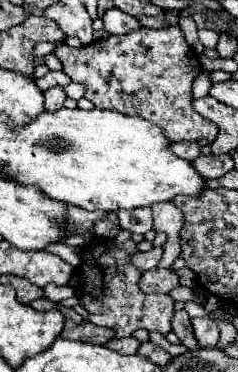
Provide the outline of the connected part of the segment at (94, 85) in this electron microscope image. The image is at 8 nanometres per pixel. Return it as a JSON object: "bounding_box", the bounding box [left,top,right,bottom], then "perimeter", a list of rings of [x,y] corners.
{"bounding_box":[53,25,217,143],"perimeter":[[[177,25],[167,29],[141,27],[133,33],[109,35],[79,49],[59,45],[53,53],[61,59],[63,73],[87,87],[85,97],[97,109],[139,115],[161,125],[171,141],[199,141],[203,137],[209,143],[215,141],[217,125],[203,119],[191,105],[191,83],[201,73],[201,65]]]}

